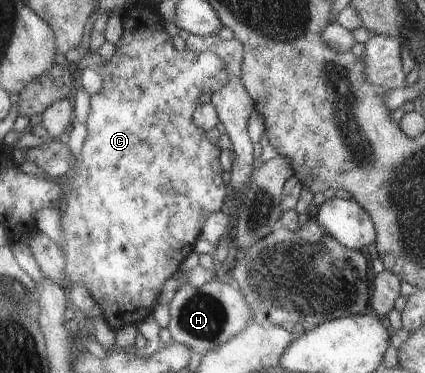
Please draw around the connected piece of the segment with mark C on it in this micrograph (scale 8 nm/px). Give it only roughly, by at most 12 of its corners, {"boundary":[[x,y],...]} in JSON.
{"boundary":[[162,27],[96,66],[61,287],[115,331],[226,208],[190,119],[227,83]]}

